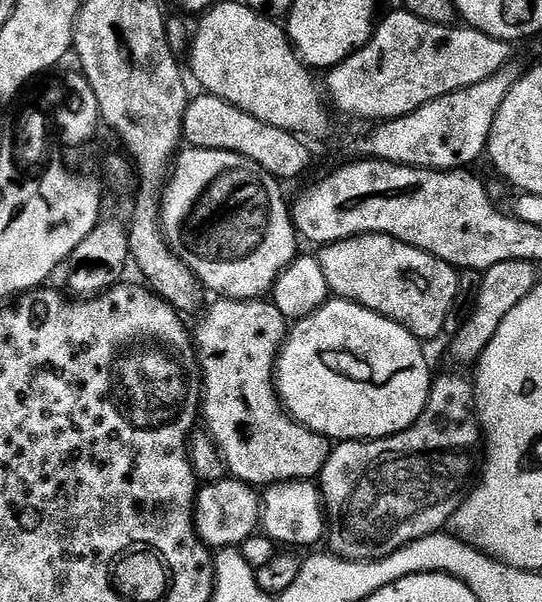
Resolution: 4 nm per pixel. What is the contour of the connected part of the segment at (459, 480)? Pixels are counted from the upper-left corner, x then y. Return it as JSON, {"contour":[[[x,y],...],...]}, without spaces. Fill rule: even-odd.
{"contour":[[[441,374],[432,379],[429,387],[429,399],[415,424],[409,430],[404,430],[398,434],[392,434],[389,438],[375,438],[372,440],[362,440],[360,442],[338,441],[332,447],[329,459],[319,475],[319,489],[324,501],[324,510],[327,513],[327,522],[331,529],[327,534],[327,542],[333,546],[332,553],[339,558],[344,558],[351,562],[368,562],[378,558],[386,558],[388,554],[394,554],[396,550],[402,550],[404,546],[409,546],[417,542],[420,538],[427,538],[431,534],[444,531],[452,523],[453,513],[458,510],[465,499],[473,493],[475,483],[479,478],[479,467],[483,462],[483,435],[481,424],[477,420],[477,392],[472,381],[469,382],[461,374]]]}

